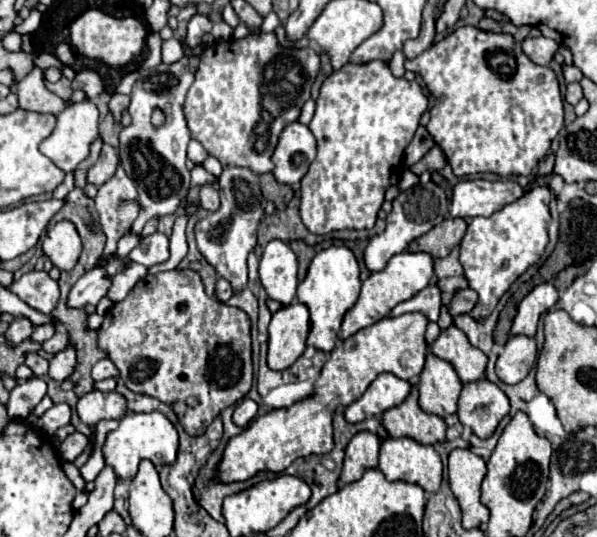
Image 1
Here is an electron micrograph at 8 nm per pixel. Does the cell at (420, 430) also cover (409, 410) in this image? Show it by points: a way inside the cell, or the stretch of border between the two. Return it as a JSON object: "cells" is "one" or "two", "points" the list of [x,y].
{"cells":"one","points":[[415,422]]}

